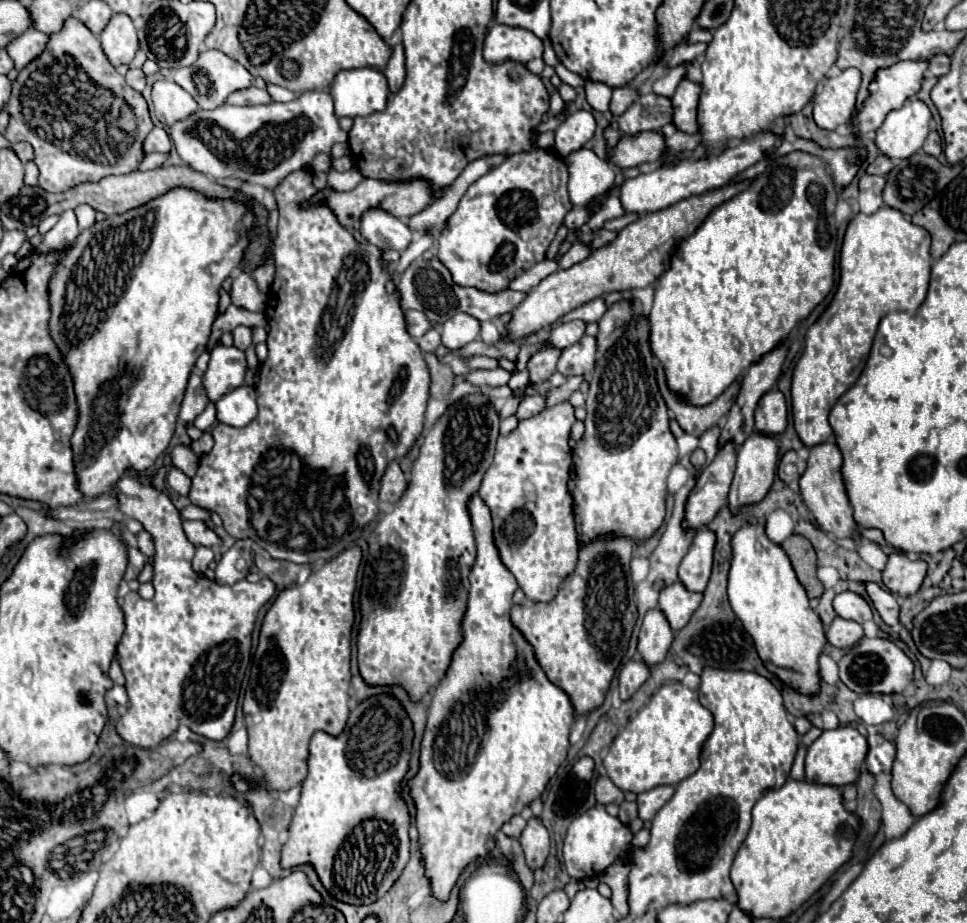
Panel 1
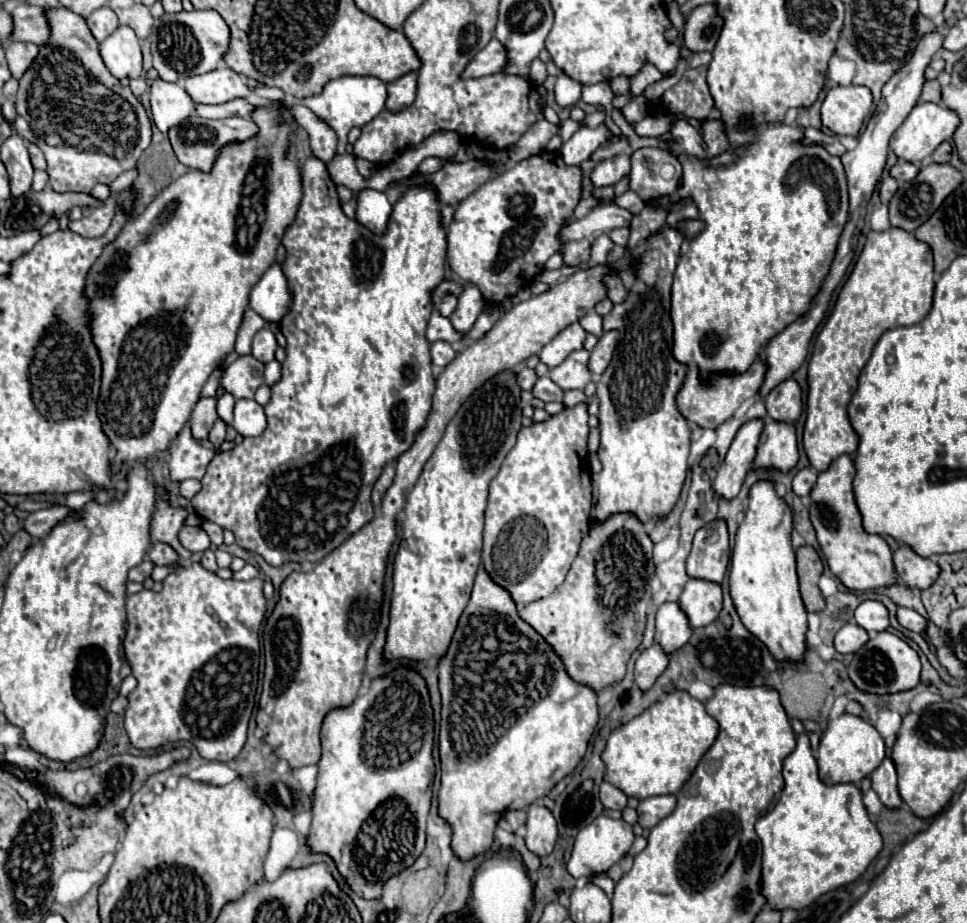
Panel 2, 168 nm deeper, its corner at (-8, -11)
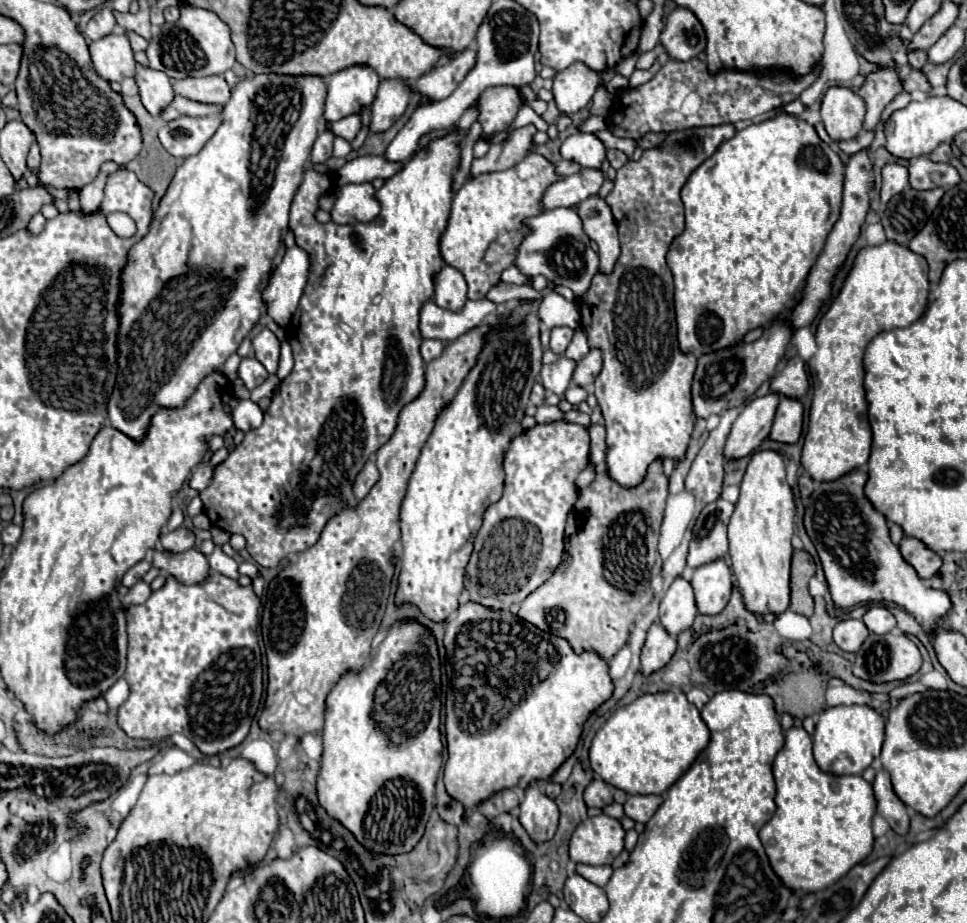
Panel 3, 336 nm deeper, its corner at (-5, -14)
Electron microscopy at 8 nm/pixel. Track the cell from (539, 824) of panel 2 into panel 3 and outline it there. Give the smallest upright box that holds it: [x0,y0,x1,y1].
[518,786,558,842]

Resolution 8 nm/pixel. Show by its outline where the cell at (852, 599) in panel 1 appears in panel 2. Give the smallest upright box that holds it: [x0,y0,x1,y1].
[853,601,889,633]

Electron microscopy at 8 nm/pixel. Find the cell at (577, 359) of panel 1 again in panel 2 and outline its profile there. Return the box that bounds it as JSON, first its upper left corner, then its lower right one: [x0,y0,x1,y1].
[549,349,591,389]

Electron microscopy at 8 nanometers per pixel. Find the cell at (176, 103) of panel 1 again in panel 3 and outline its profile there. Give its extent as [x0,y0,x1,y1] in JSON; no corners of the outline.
[134,64,176,116]

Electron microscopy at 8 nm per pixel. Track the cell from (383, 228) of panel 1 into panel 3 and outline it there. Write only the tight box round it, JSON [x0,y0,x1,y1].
[330,182,380,224]

